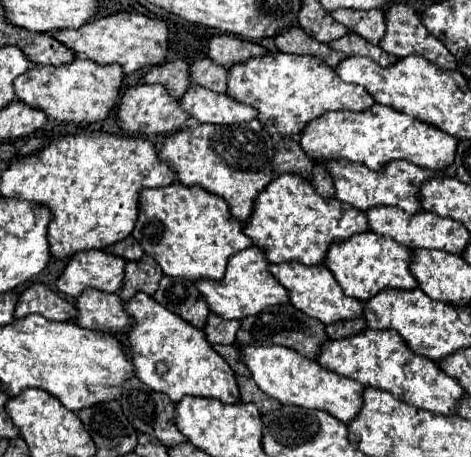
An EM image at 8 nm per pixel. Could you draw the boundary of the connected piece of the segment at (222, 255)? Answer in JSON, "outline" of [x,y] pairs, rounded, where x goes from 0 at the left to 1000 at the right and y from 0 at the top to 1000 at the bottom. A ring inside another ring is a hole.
{"outline":[[[391,403],[301,416],[293,481],[280,516],[297,530],[306,551],[340,578],[352,604],[399,608],[412,617],[433,608],[471,613],[488,560],[539,538],[535,525],[518,512],[518,495],[488,473],[488,455],[467,429],[433,420],[420,407],[399,411]]]}

